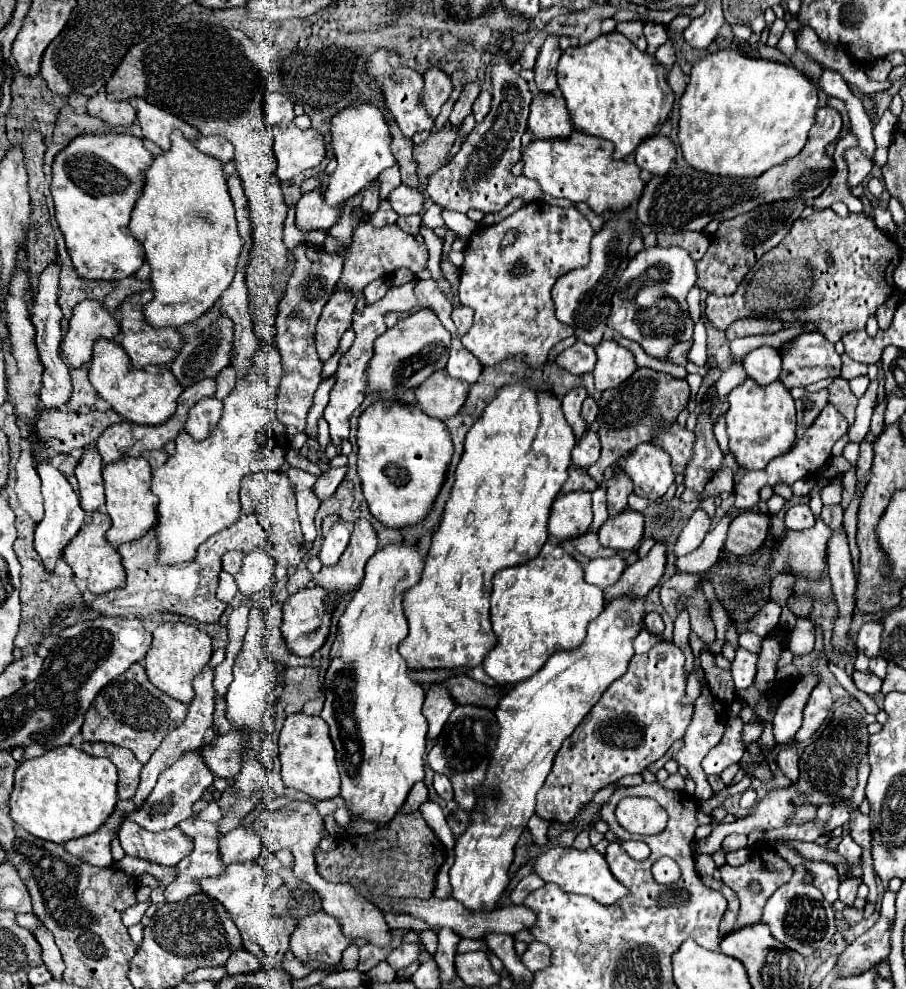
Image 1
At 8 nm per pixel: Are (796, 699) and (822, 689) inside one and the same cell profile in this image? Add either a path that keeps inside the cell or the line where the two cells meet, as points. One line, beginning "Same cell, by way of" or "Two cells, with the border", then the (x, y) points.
Two cells, with the border (795, 740), (796, 733), (802, 726), (804, 707), (814, 687), (820, 681)

